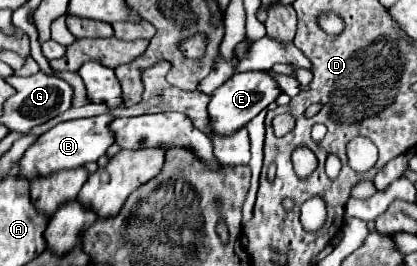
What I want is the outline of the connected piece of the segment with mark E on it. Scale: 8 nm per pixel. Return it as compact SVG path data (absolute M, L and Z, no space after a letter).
M243 72L231 76L223 86L219 86L209 102L209 130L213 134L233 134L237 128L245 128L261 110L265 110L279 96L279 86L267 72Z

